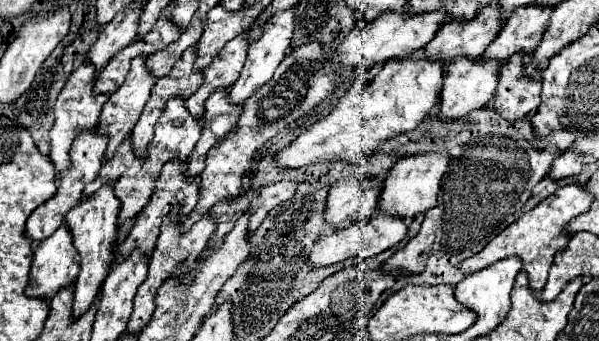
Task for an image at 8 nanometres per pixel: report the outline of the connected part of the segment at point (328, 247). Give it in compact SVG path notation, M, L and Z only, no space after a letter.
M378 211L374 217L370 217L370 221L358 221L358 223L352 223L350 227L346 227L344 231L332 231L324 237L320 237L310 255L308 255L308 261L314 265L314 267L324 267L324 265L330 265L330 263L338 263L338 261L344 261L348 257L362 257L362 259L368 259L368 257L374 257L390 247L394 247L396 243L400 243L408 233L408 227L404 223L404 219L390 219L388 215L382 215L382 211Z

